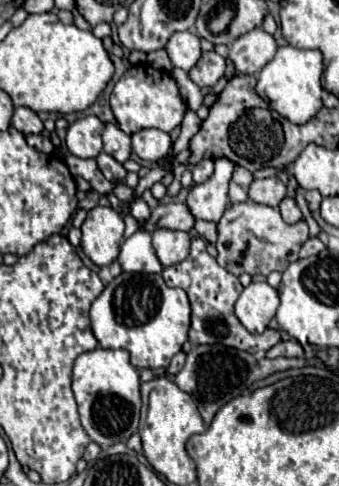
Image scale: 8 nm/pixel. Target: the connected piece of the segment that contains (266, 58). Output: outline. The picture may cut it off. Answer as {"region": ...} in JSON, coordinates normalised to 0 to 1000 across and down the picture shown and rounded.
{"region":[[[773,58],[726,66],[678,95],[678,119],[690,128],[696,152],[755,152],[767,148],[814,111],[814,82]]]}

